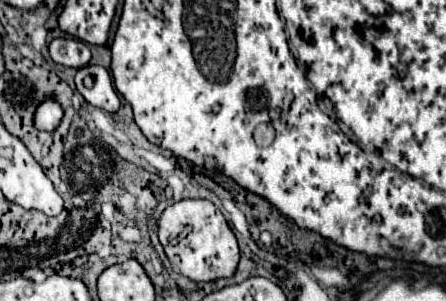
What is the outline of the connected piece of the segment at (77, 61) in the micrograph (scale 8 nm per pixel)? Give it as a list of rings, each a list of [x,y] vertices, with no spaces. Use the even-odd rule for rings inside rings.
[[[54,39],[50,43],[50,57],[64,67],[80,69],[90,63],[90,47],[80,39]]]

